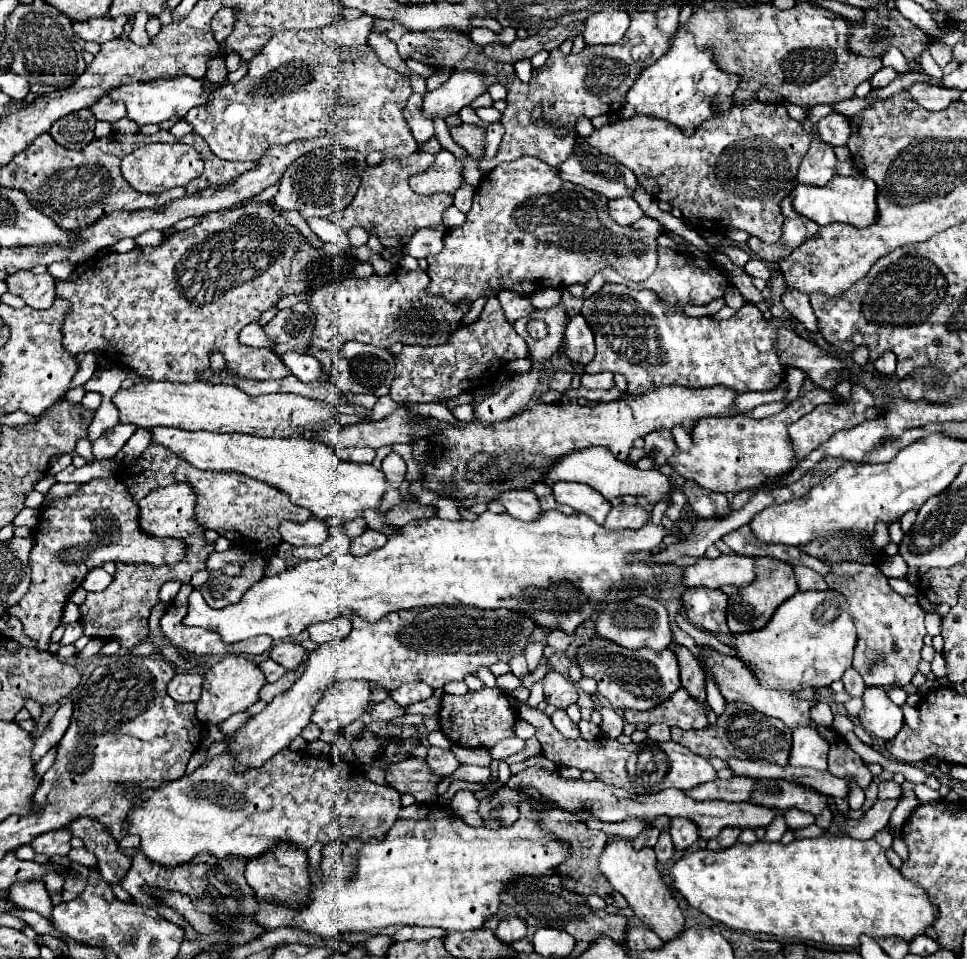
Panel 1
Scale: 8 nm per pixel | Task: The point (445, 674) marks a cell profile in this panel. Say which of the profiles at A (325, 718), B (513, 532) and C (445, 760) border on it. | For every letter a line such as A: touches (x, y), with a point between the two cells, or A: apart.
A: touches (330, 687)
B: touches (428, 607)
C: apart

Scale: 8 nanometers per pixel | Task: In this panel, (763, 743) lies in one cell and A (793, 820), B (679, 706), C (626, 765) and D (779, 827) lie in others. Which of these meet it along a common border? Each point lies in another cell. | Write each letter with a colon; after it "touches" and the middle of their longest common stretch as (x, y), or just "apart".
A: apart
B: touches (688, 729)
C: touches (689, 749)
D: apart

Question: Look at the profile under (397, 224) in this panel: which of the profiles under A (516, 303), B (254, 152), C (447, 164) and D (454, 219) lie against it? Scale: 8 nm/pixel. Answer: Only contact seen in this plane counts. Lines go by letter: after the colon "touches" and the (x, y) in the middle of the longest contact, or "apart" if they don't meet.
A: apart
B: touches (403, 156)
C: touches (422, 171)
D: touches (443, 212)

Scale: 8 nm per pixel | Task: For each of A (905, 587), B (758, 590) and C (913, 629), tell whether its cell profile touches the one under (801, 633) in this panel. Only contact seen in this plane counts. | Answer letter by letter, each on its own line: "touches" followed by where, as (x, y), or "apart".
A: apart
B: touches (770, 617)
C: touches (851, 617)

